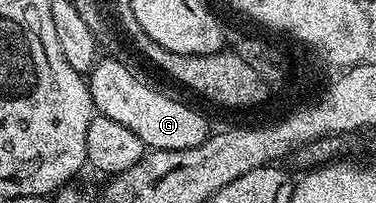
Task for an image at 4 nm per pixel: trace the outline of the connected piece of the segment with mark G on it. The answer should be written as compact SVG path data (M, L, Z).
M111 58L100 59L89 73L89 93L94 109L102 116L133 130L148 149L190 149L210 135L206 118L185 103L163 94L159 88L147 88L131 75L126 63Z

